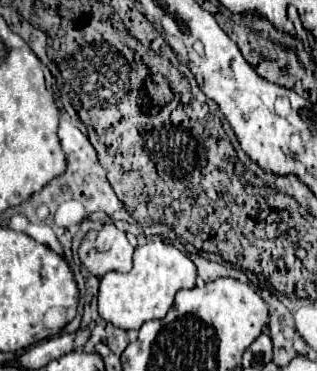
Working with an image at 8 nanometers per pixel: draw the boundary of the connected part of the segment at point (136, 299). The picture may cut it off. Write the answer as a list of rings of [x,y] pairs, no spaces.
[[[154,240],[138,246],[134,252],[134,266],[128,274],[108,272],[100,280],[98,314],[106,322],[122,330],[140,330],[144,322],[160,320],[174,304],[178,290],[196,286],[196,266],[188,256],[176,250],[172,244]]]

